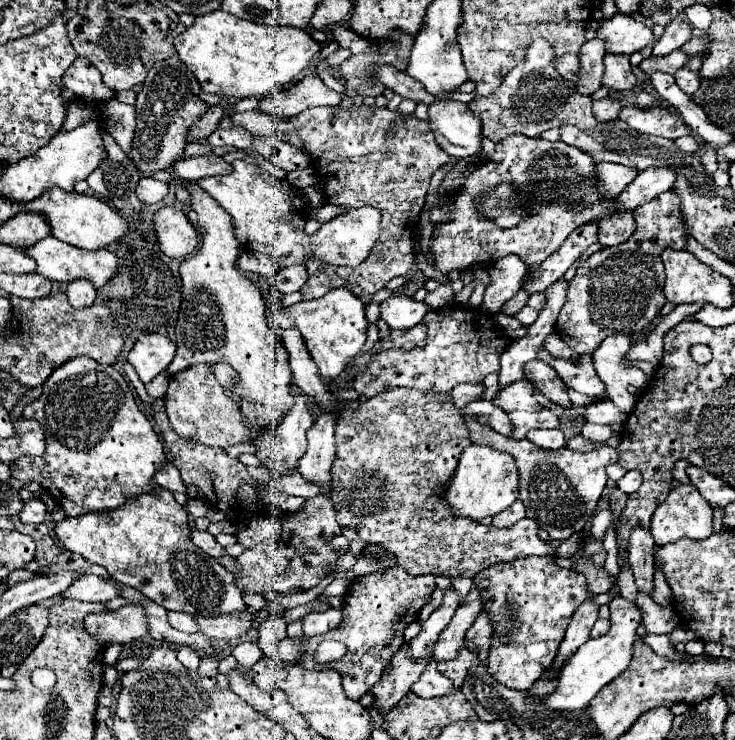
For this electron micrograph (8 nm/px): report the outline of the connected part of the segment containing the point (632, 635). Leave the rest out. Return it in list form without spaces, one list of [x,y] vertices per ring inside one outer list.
[[[615,597],[609,603],[611,609],[611,629],[597,637],[597,639],[589,639],[587,643],[583,643],[565,663],[565,667],[559,673],[559,685],[555,689],[555,693],[549,697],[549,701],[545,703],[547,707],[559,709],[559,711],[575,711],[575,709],[583,709],[589,705],[589,701],[593,699],[593,695],[597,695],[607,683],[611,683],[617,675],[621,675],[633,655],[633,643],[637,641],[637,627],[641,623],[641,611],[637,609],[637,605],[625,597]]]

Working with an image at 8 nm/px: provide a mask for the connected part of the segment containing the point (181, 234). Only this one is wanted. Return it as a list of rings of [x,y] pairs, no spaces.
[[[163,207],[155,213],[159,247],[167,257],[187,257],[197,249],[197,231],[177,207]]]

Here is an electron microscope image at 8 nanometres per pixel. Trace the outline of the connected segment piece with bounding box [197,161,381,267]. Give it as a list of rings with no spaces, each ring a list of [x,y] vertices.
[[[233,161],[233,171],[225,177],[205,177],[197,183],[233,217],[235,237],[241,243],[241,247],[257,251],[257,253],[265,253],[265,255],[273,257],[275,261],[283,263],[281,267],[295,265],[295,263],[303,265],[309,257],[319,259],[319,261],[329,263],[329,265],[357,267],[359,263],[363,263],[367,259],[367,255],[371,253],[373,245],[377,243],[377,239],[381,235],[381,211],[377,211],[375,207],[361,207],[361,209],[351,209],[349,213],[339,215],[333,221],[323,223],[319,227],[319,237],[309,237],[305,233],[305,221],[309,215],[309,205],[305,203],[301,191],[291,187],[285,179],[275,179],[273,175],[261,171],[259,167],[255,167],[247,161]]]

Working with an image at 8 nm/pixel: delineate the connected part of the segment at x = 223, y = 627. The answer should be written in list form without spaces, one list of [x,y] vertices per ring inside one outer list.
[[[248,611],[235,612],[233,615],[219,615],[219,617],[199,617],[193,615],[199,625],[199,631],[211,639],[233,639],[245,635],[251,628],[254,616]]]

